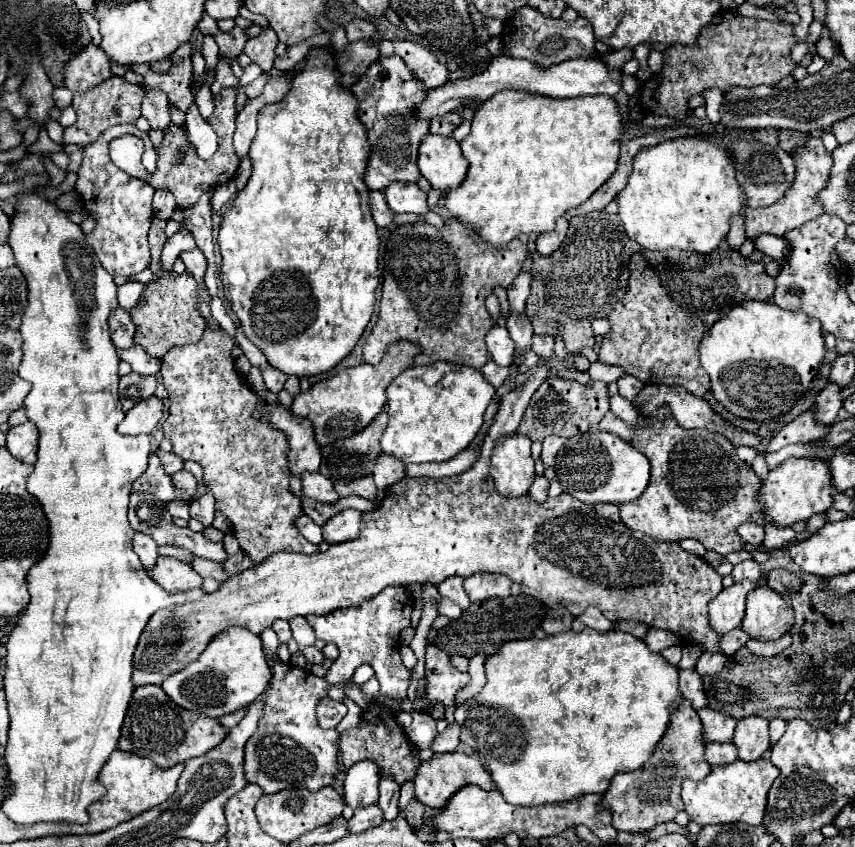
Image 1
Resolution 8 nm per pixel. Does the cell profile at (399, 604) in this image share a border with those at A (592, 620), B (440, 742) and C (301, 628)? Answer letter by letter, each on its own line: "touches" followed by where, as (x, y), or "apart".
A: apart
B: apart
C: touches (311, 627)

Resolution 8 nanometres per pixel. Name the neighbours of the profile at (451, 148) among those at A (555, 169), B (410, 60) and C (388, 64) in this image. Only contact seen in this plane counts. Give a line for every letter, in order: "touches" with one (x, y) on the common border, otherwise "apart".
A: touches (467, 170)
B: apart
C: touches (418, 154)

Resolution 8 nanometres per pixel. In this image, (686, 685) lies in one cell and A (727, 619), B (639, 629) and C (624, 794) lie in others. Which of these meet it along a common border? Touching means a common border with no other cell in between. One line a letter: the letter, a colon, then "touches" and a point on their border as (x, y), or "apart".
A: apart
B: apart
C: touches (690, 703)

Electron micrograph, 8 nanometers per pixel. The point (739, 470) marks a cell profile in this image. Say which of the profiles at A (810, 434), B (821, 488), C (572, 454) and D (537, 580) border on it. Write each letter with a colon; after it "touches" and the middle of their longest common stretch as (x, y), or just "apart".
A: apart
B: touches (758, 499)
C: touches (649, 476)
D: touches (647, 534)

